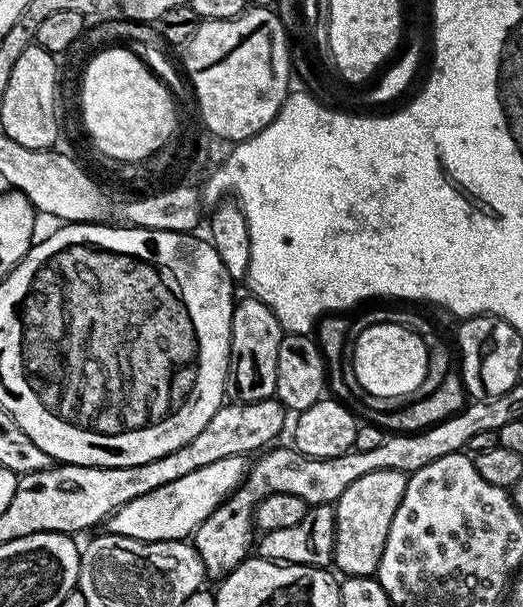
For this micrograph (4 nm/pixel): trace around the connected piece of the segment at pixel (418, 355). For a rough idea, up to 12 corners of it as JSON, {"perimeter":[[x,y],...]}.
{"perimeter":[[420,330],[356,332],[351,375],[375,397],[411,394],[427,377]]}

